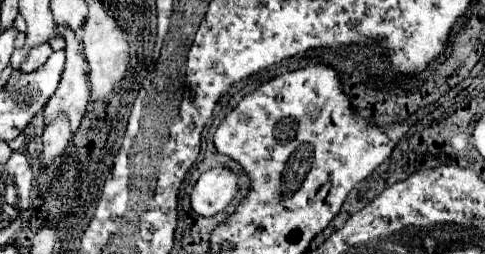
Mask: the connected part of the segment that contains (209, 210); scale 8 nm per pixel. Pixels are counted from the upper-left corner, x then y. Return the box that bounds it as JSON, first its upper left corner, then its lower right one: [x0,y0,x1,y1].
[192,167,238,217]

